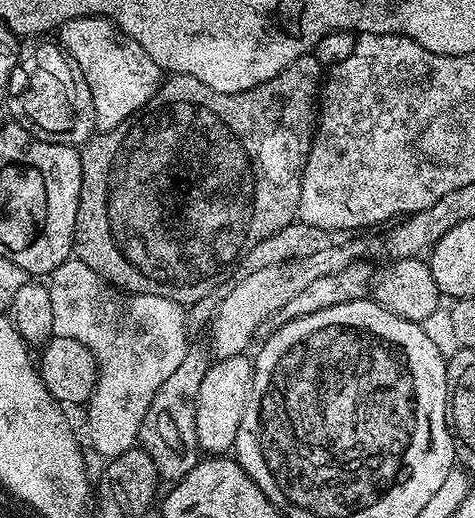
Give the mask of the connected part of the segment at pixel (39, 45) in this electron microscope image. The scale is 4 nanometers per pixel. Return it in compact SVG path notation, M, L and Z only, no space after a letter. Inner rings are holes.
M29 36L19 46L19 70L25 73L25 95L21 98L20 117L36 127L39 140L80 148L93 137L97 125L91 92L83 85L60 45L56 41L45 41L49 40Z

